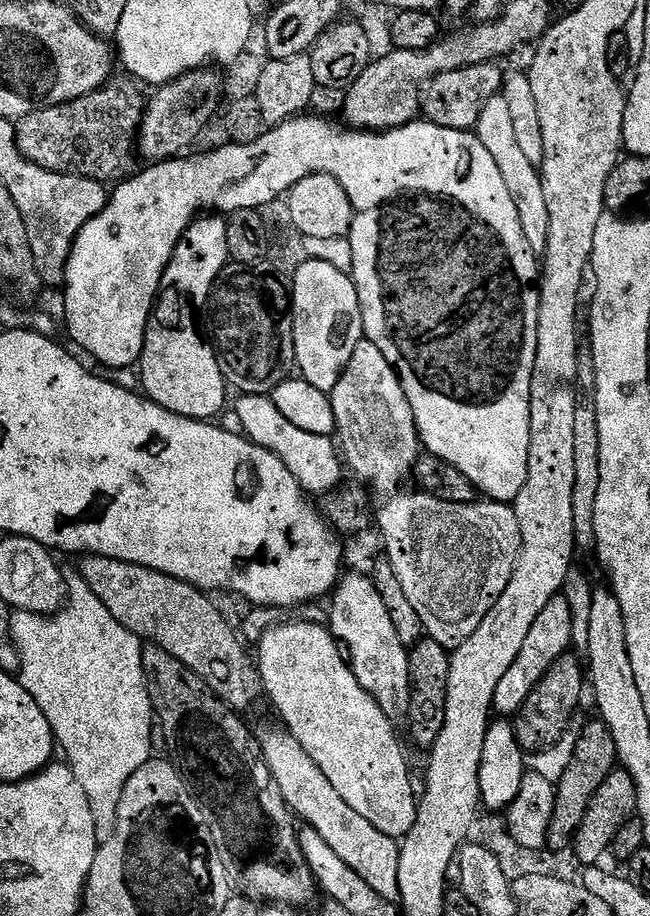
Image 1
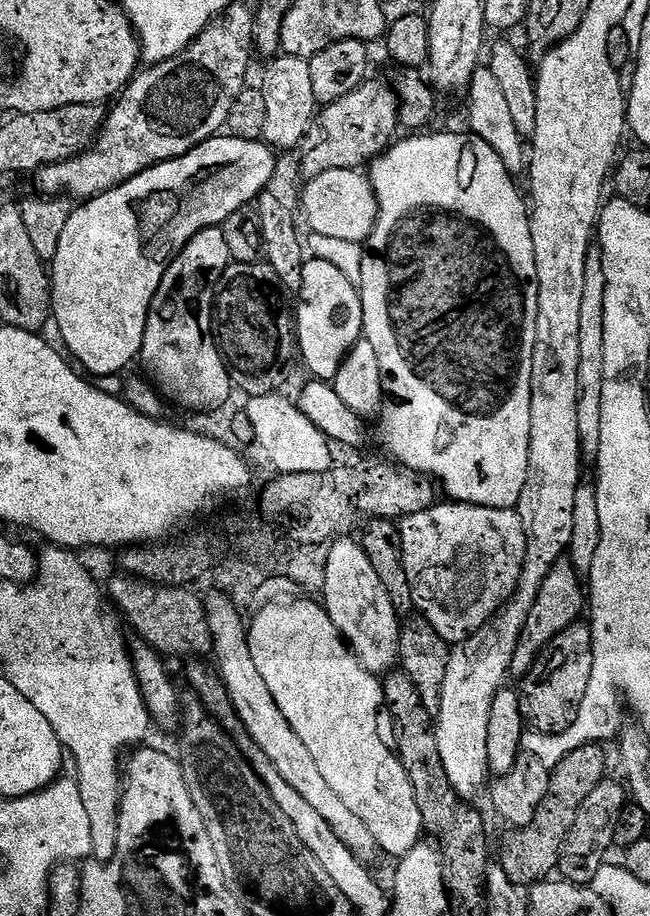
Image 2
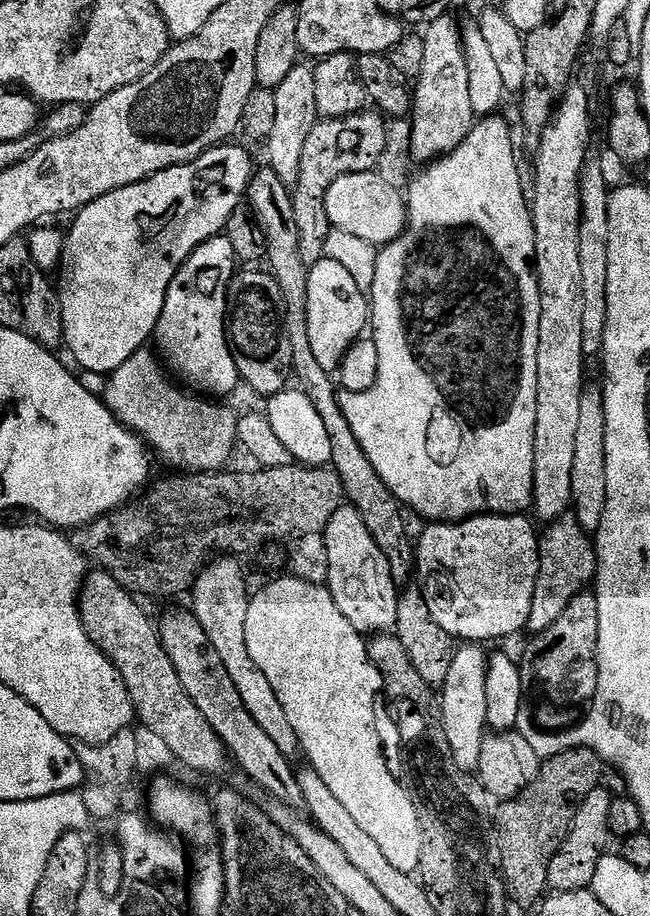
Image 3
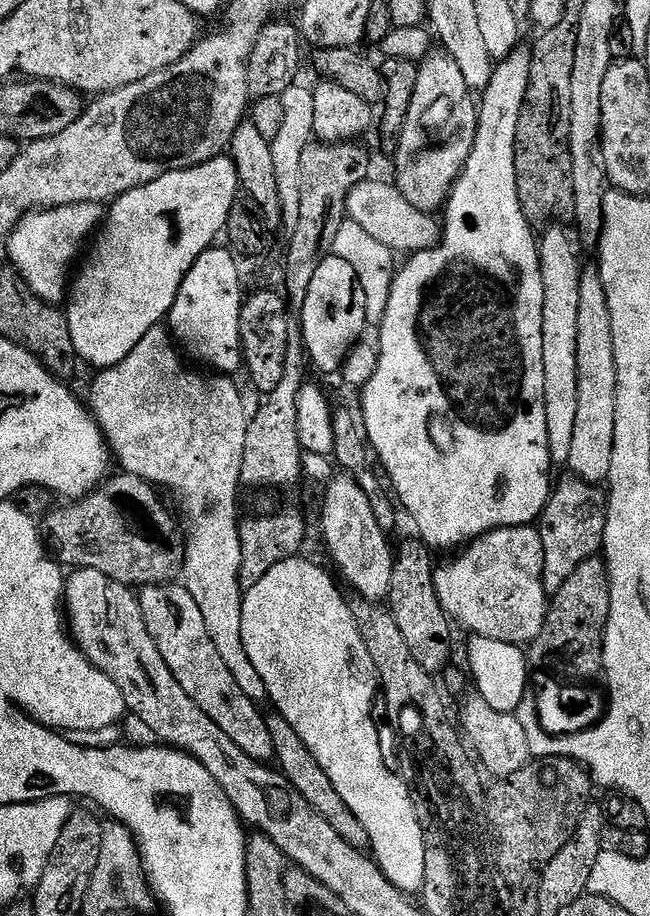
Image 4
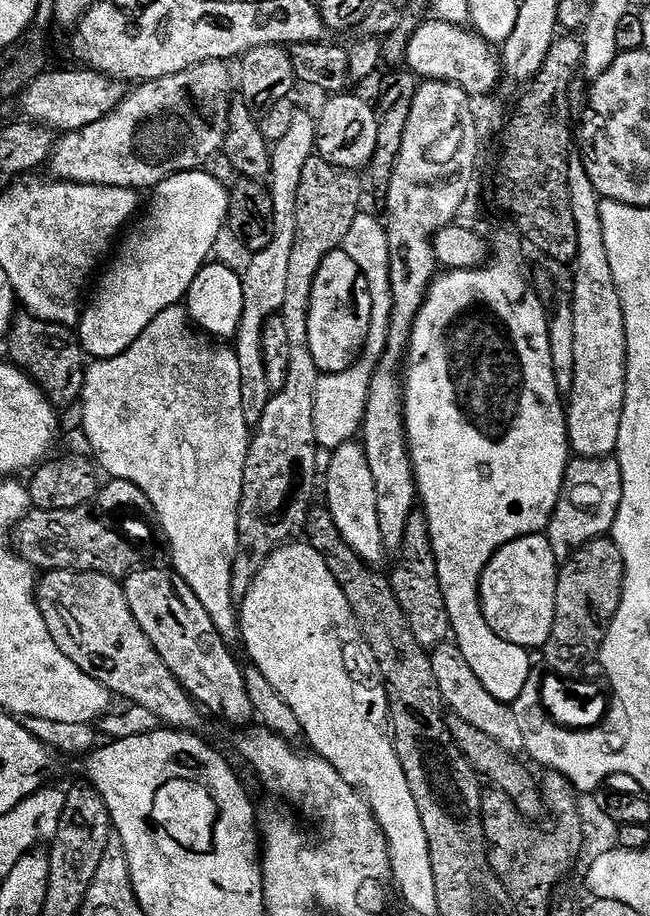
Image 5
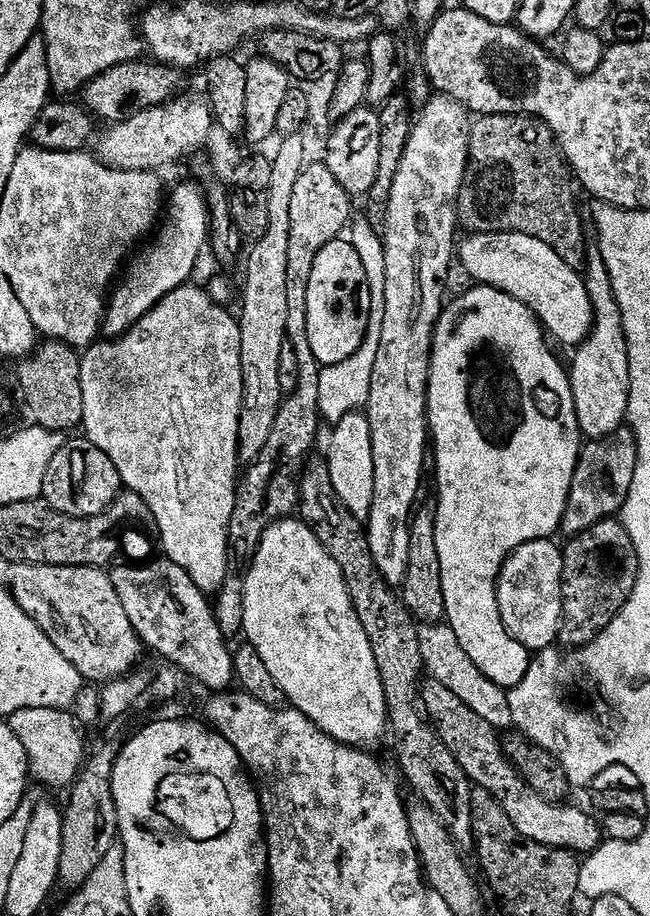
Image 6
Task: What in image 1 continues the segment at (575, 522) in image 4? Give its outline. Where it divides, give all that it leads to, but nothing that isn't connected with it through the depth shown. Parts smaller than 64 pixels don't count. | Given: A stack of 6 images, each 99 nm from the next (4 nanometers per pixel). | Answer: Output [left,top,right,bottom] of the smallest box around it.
[492,594,574,717]

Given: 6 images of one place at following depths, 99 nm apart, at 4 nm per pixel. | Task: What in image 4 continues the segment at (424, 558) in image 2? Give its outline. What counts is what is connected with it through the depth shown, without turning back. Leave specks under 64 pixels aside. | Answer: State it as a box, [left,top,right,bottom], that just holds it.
[434,527,550,645]

